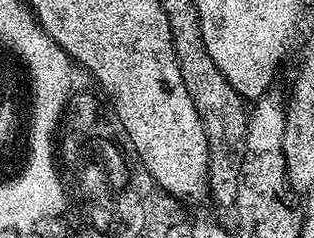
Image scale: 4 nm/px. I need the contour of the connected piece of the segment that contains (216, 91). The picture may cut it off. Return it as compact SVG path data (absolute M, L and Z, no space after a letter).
M202 47L202 58L198 58L198 54L190 58L186 50L180 50L177 52L176 60L180 64L185 88L205 126L205 136L209 144L209 195L220 205L226 208L233 207L239 188L239 172L243 164L244 148L247 146L249 118L247 103L216 67L216 62L208 55L206 47Z

